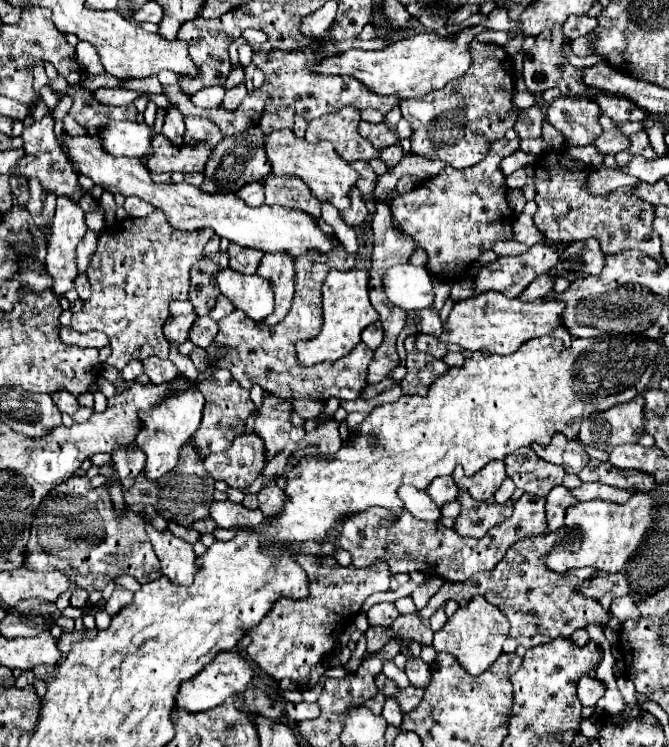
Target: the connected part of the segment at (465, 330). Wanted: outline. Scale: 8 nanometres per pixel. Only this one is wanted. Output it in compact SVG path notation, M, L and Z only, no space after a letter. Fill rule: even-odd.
M484 292L476 298L460 300L450 312L450 318L446 322L446 332L440 336L444 344L452 342L462 346L470 352L484 352L484 354L512 354L516 352L526 340L536 336L552 336L562 340L562 344L568 348L572 342L572 334L562 322L564 302L558 300L534 300L534 302L522 302L520 298L506 298L500 292Z

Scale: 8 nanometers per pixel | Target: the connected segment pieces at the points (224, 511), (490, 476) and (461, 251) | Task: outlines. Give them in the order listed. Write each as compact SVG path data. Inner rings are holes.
M230 500L212 502L210 504L210 518L220 528L234 528L234 526L258 526L264 520L260 510L248 510L242 504L234 504Z
M494 460L492 464L486 464L480 472L476 472L476 476L470 476L470 478L454 472L454 480L456 480L458 488L468 492L476 500L492 498L504 478L506 478L506 470L504 470L502 460Z
M520 138L496 140L480 164L464 170L446 166L440 174L424 180L412 192L392 200L392 222L426 250L428 272L442 278L460 276L476 262L482 250L490 250L498 240L514 238L514 212L506 202L508 186L500 172L500 162L518 148Z

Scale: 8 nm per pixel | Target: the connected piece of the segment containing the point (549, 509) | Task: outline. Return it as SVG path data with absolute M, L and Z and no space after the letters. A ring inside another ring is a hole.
M564 486L552 488L546 496L546 516L548 516L548 532L556 532L564 526L564 512L568 506L576 504L572 494Z

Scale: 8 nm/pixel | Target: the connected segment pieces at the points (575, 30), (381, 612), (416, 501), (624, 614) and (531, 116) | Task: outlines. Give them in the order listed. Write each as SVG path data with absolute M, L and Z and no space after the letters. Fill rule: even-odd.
M570 16L562 28L574 40L578 36L590 34L596 26L598 26L598 20L596 18L590 18L590 16Z
M380 602L374 604L366 616L372 626L392 626L392 622L400 616L400 612L392 602Z
M400 486L398 496L404 502L404 508L420 520L432 520L434 522L442 516L440 508L432 502L432 498L424 490L416 490L412 486Z
M630 596L612 598L610 614L612 614L614 618L618 618L620 622L624 622L624 620L628 620L628 618L632 618L632 620L640 618L640 612L638 612L638 608L636 608L636 604L634 604L634 600L632 600Z
M538 106L526 108L520 112L514 130L520 138L540 138L542 136L542 122L544 122L544 114Z

